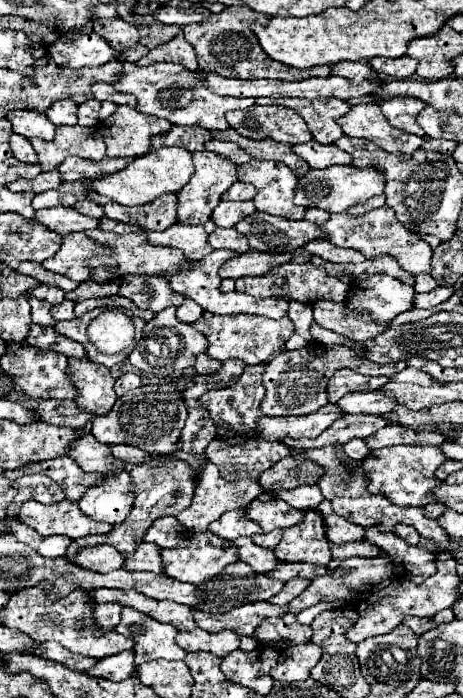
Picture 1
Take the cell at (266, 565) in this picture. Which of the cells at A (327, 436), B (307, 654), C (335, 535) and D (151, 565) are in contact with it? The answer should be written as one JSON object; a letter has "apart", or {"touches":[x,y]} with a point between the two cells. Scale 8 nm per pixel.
{"A":"apart","B":"apart","C":"apart","D":"apart"}

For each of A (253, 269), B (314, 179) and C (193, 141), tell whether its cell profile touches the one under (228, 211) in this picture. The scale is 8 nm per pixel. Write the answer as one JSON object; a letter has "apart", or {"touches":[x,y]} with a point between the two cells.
{"A":"apart","B":"apart","C":"apart"}

